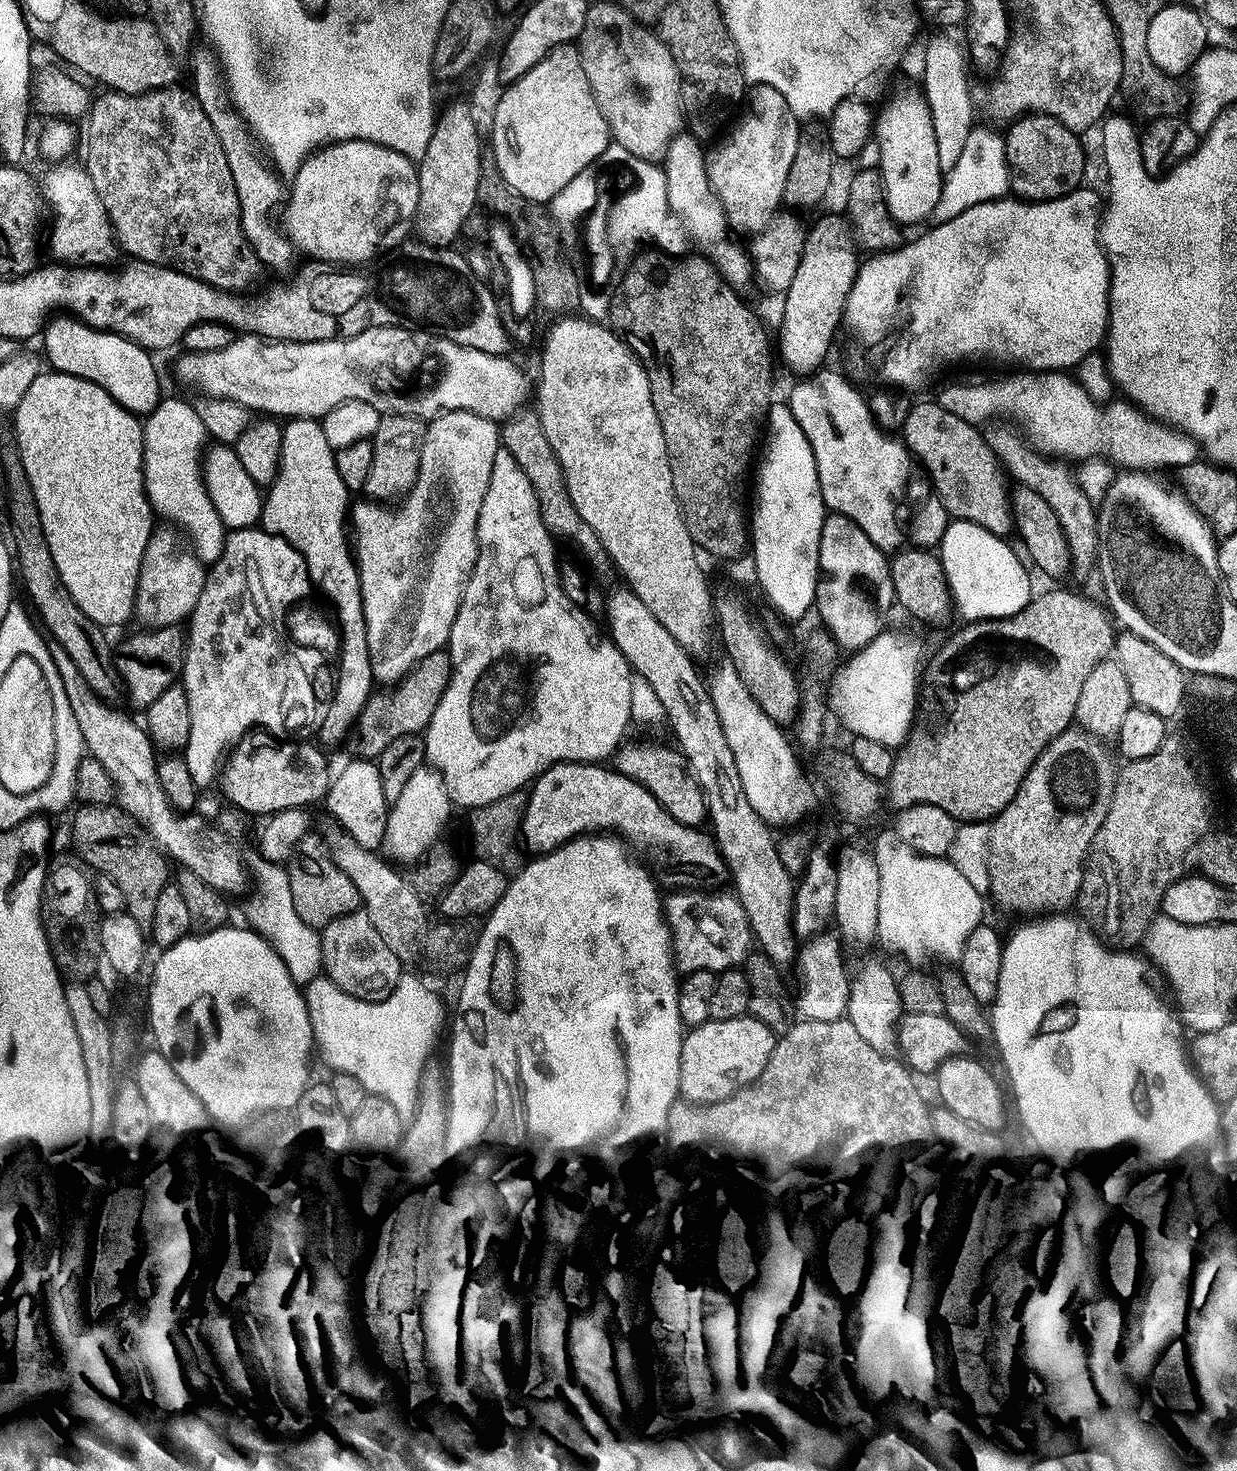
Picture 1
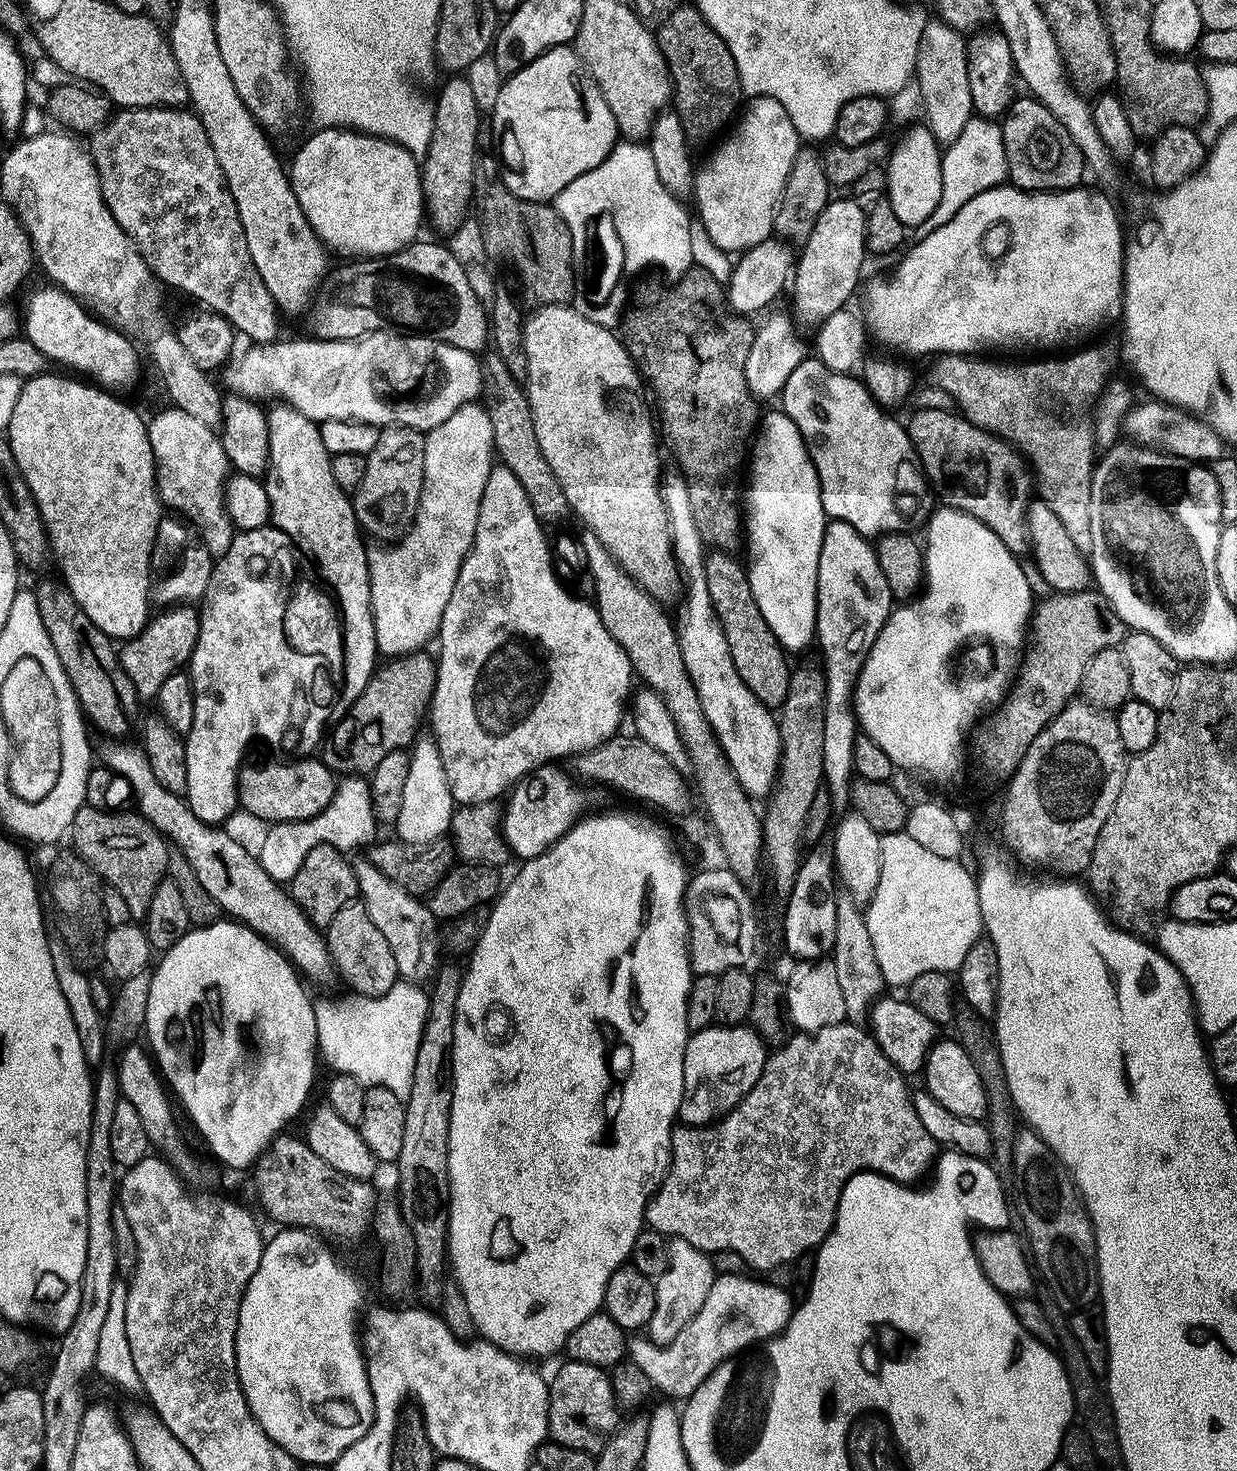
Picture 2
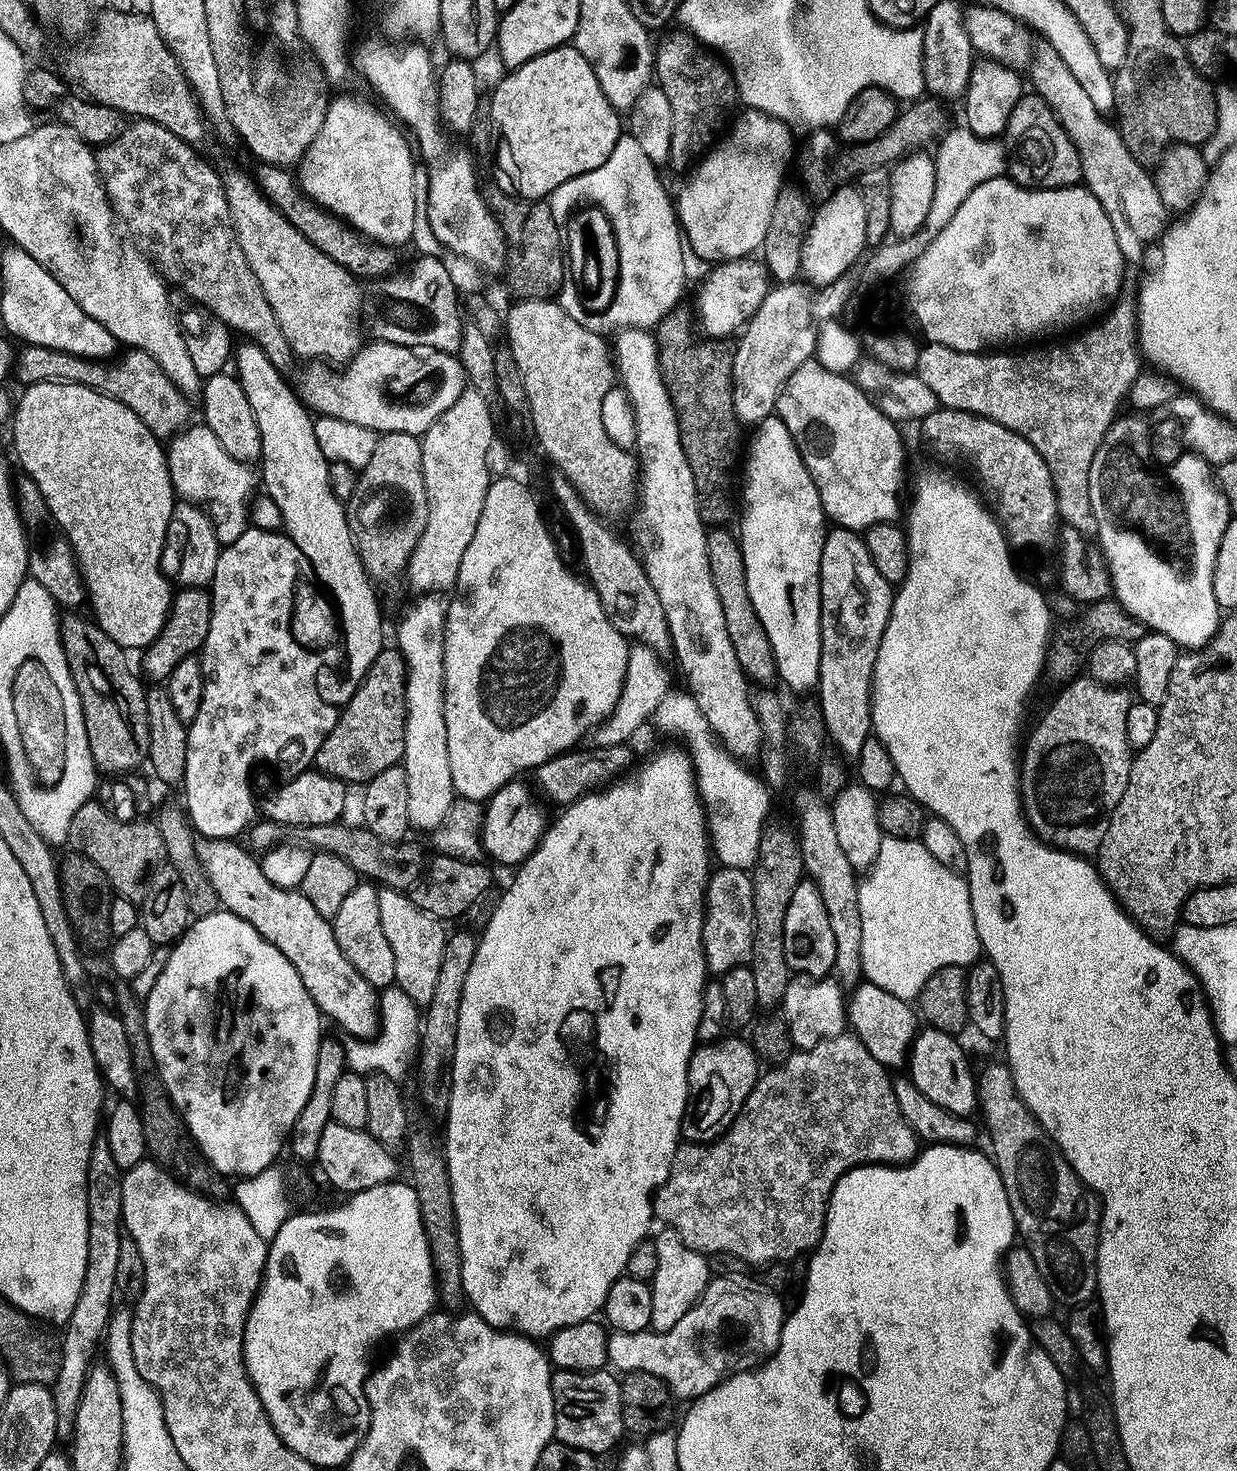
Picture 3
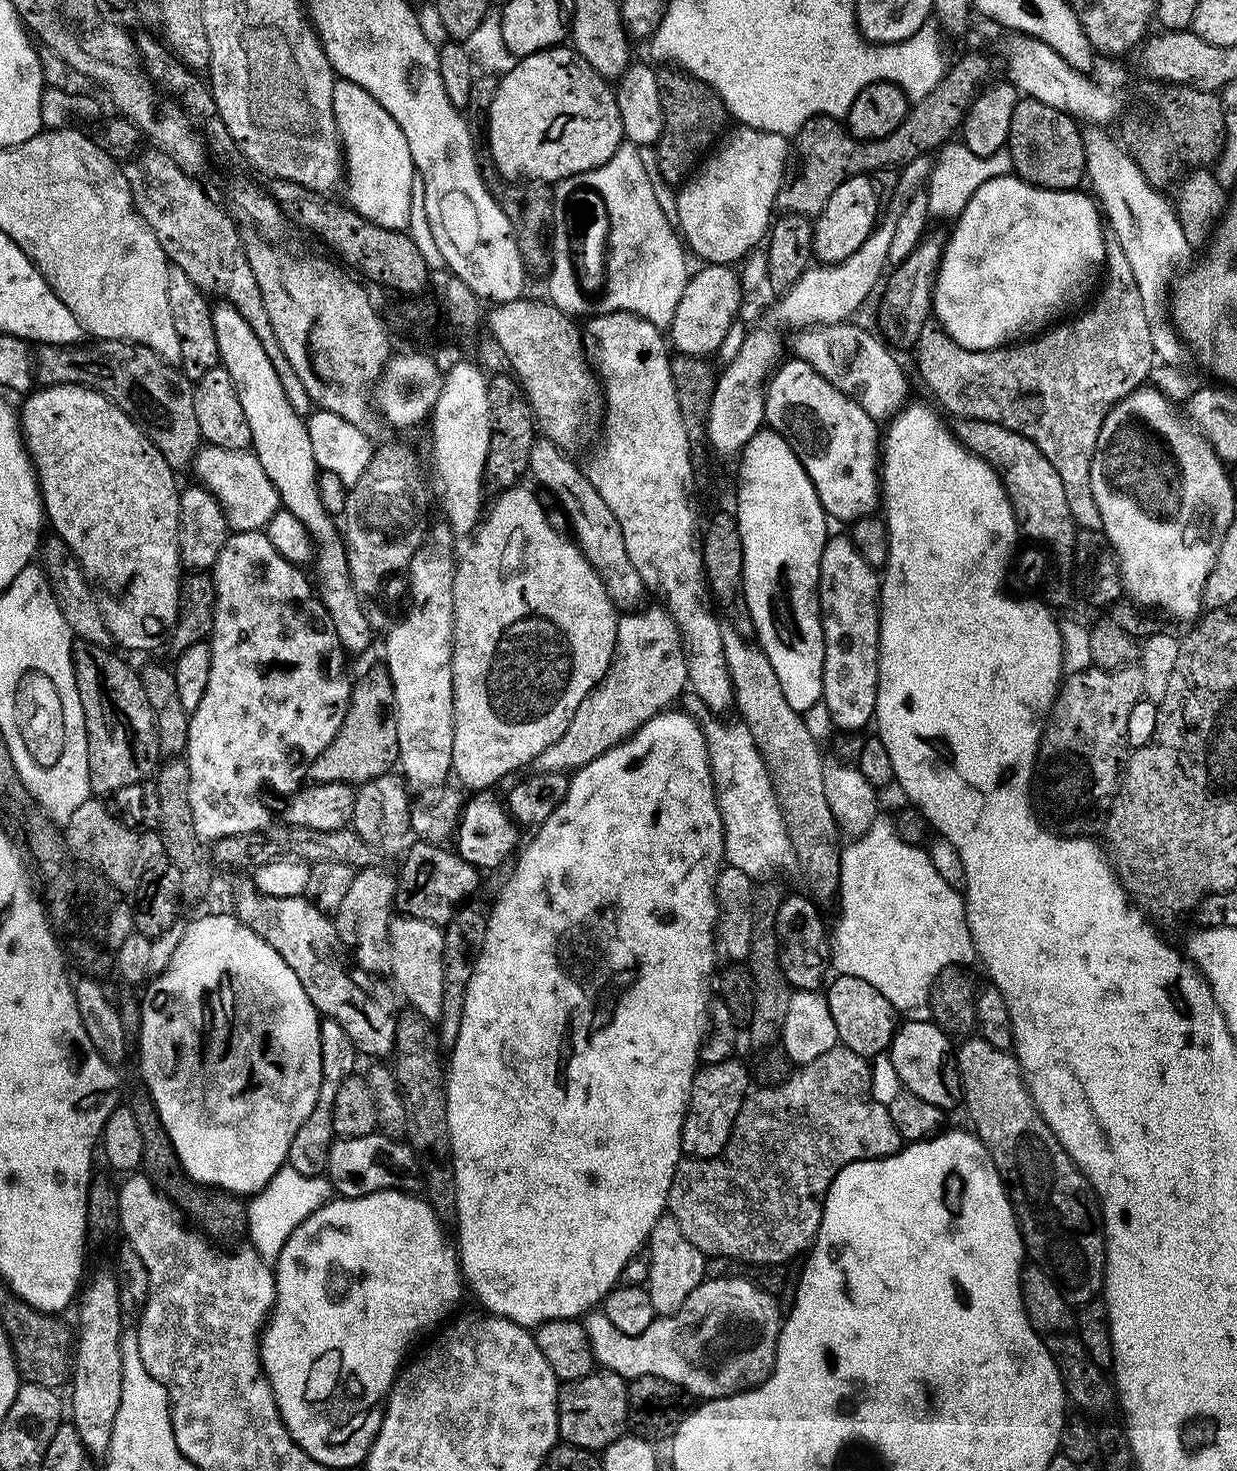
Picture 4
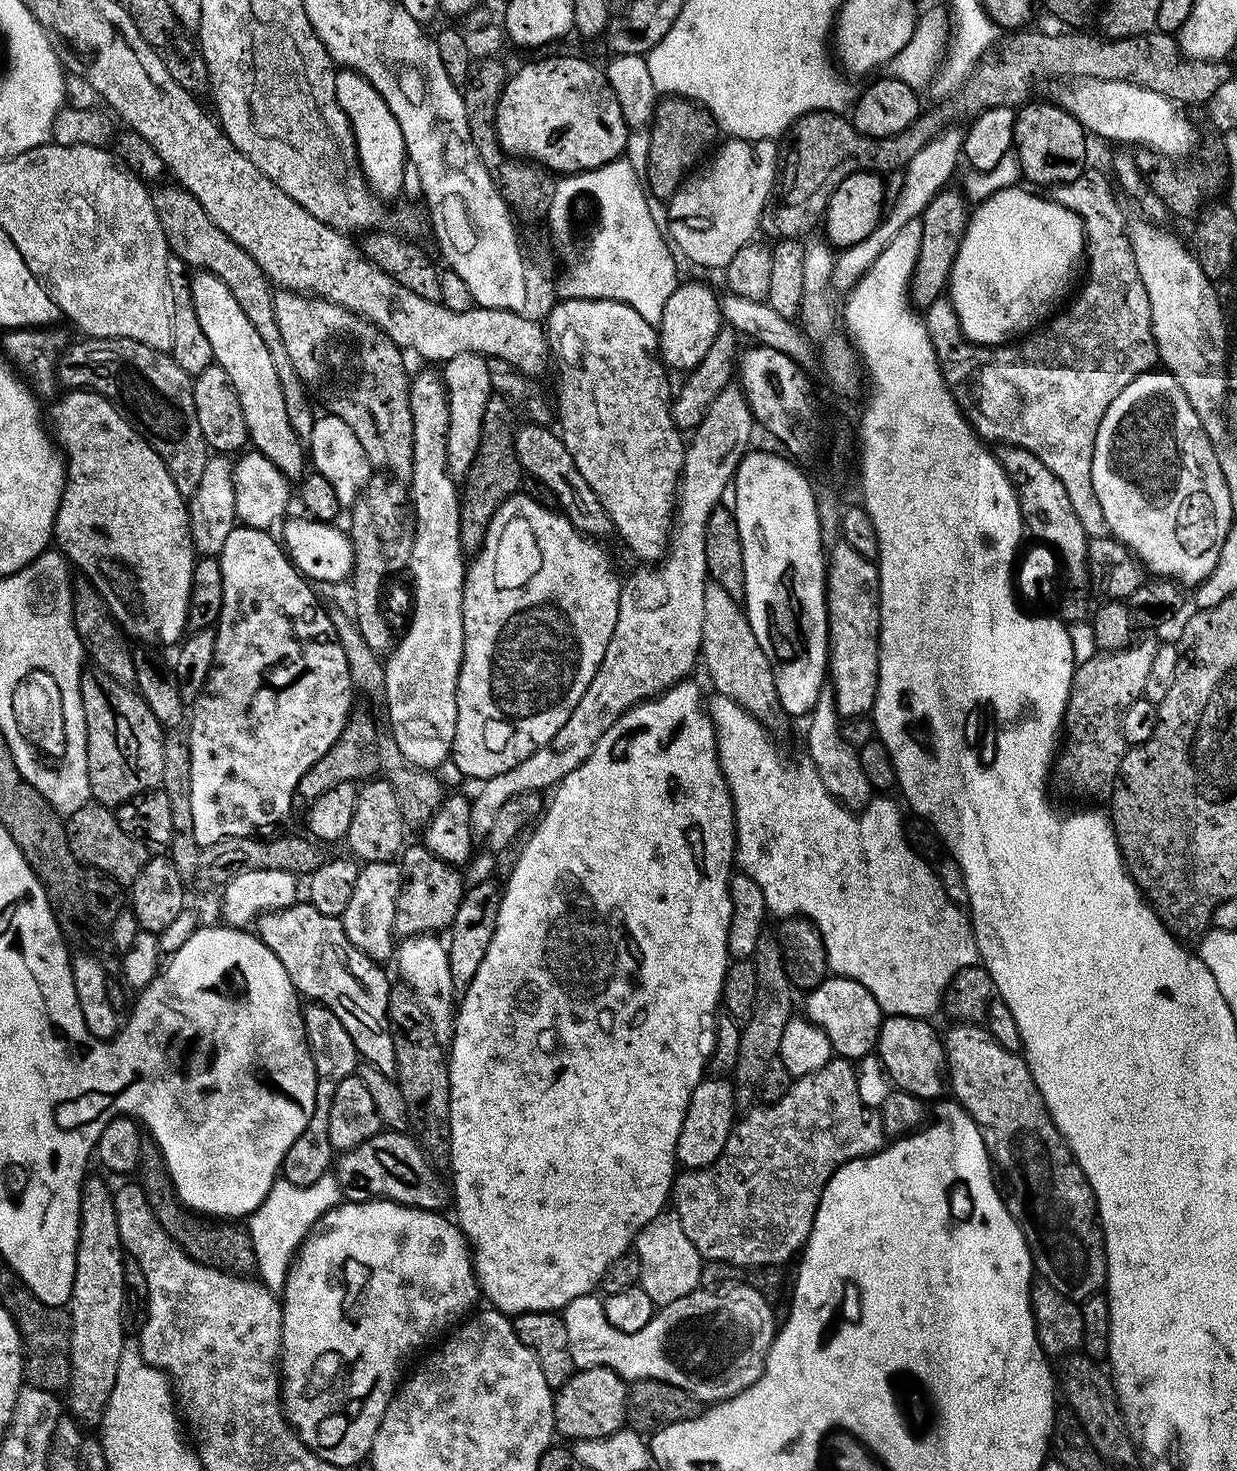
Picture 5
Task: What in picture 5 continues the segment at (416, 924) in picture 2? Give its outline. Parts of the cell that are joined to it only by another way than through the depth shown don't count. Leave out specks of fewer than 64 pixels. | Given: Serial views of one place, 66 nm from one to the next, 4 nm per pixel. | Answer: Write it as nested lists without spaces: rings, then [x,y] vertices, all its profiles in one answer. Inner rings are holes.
[[[436,934],[405,936],[395,945],[394,965],[400,971],[399,978],[409,991],[416,996],[424,1007],[430,1024],[434,1028],[434,1036],[440,1045],[451,1045],[456,1031],[456,1014],[458,1011],[458,993],[454,990],[454,982],[450,982],[450,962],[445,941]]]

